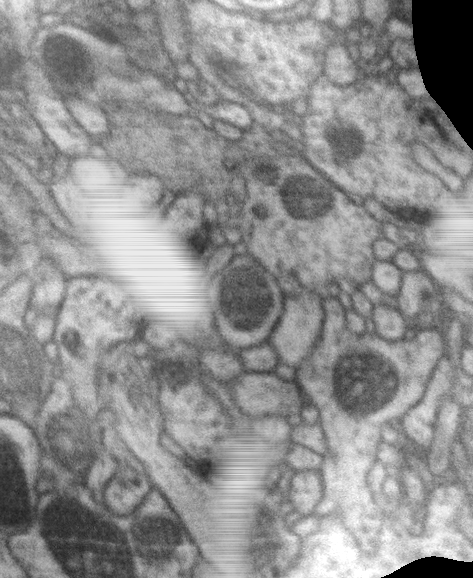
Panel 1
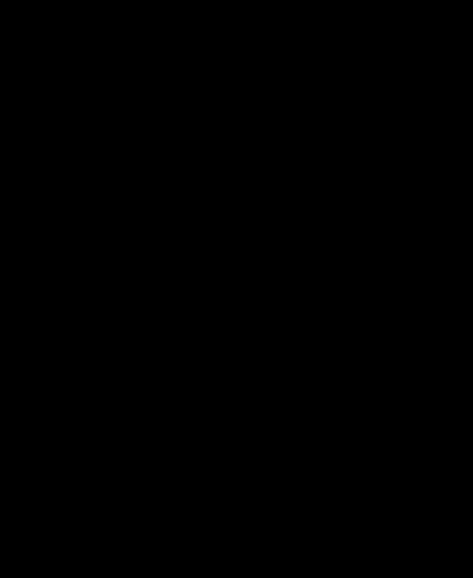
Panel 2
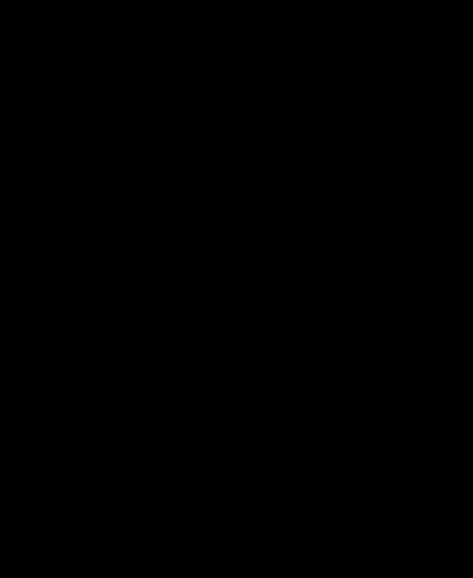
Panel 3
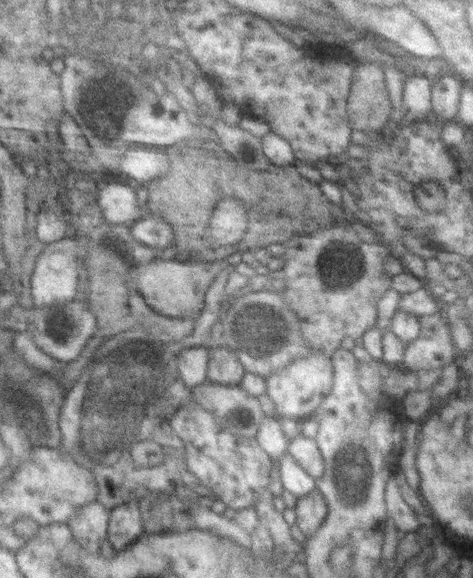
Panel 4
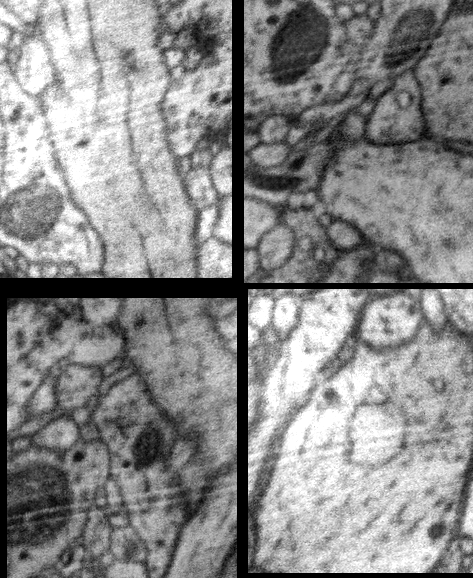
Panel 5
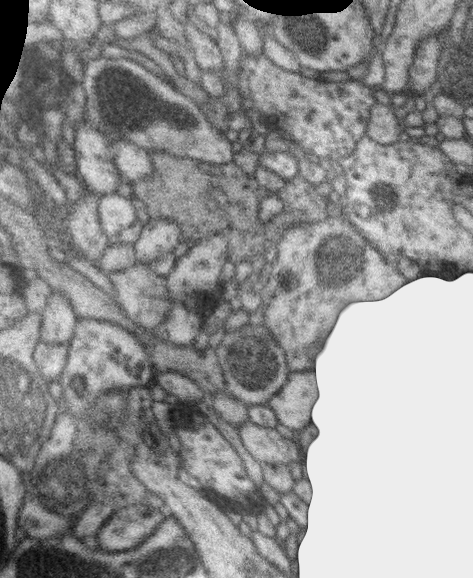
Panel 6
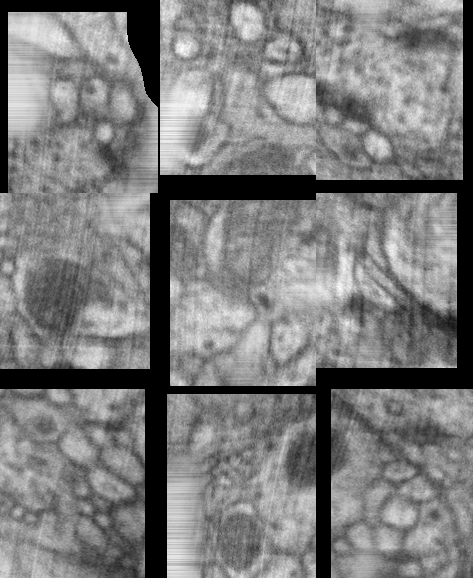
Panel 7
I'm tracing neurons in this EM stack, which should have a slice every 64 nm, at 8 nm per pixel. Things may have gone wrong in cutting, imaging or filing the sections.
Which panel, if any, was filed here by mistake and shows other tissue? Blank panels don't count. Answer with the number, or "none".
5

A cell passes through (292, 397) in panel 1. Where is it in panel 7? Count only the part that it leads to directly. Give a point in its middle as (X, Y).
(44, 423)

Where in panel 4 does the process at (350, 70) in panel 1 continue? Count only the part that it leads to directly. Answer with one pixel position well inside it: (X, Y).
(370, 109)

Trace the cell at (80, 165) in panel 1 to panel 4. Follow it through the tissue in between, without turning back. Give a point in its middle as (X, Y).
(120, 203)

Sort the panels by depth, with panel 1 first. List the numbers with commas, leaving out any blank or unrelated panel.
1, 6, 7, 4

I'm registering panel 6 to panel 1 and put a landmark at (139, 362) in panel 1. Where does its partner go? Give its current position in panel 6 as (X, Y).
(154, 405)

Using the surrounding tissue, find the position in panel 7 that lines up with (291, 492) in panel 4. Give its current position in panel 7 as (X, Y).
(103, 496)

